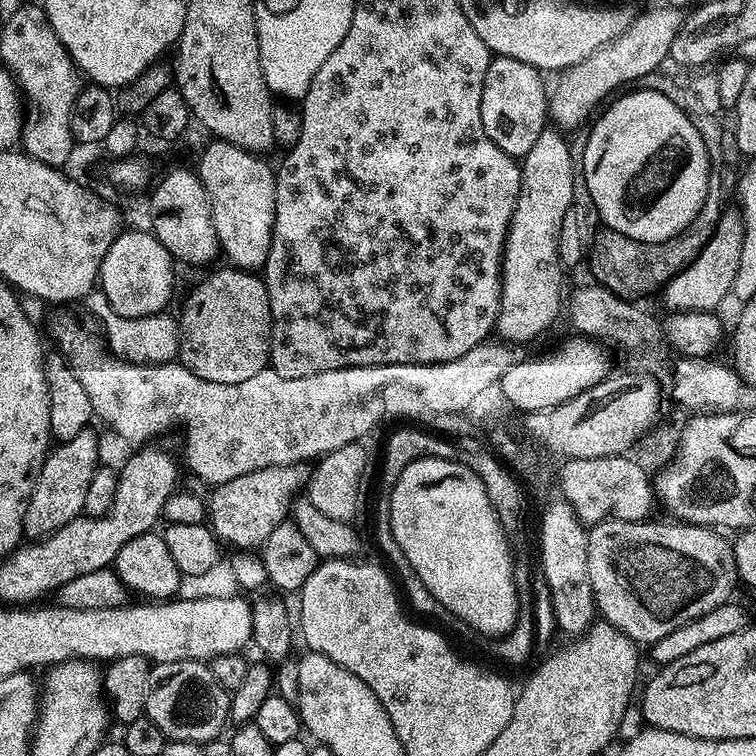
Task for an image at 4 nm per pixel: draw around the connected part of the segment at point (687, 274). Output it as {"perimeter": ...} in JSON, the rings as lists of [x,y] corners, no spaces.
{"perimeter":[[[725,207],[718,218],[718,226],[706,242],[704,249],[692,263],[672,277],[662,289],[662,297],[669,309],[679,312],[706,312],[715,309],[715,304],[736,286],[738,266],[742,262],[742,242],[744,241],[744,214],[739,207]]]}

